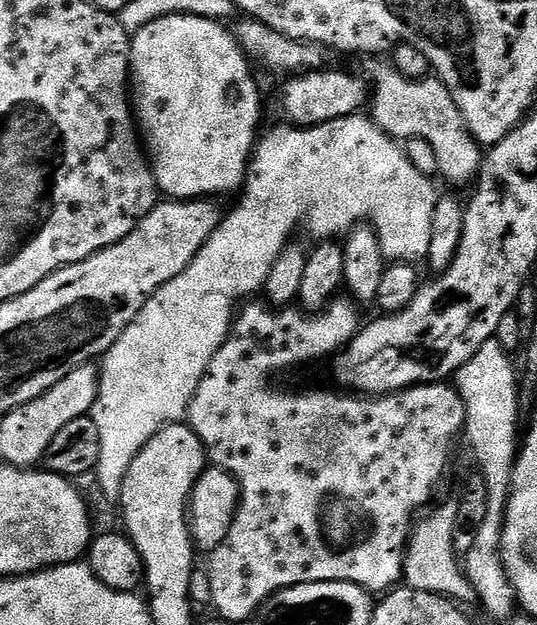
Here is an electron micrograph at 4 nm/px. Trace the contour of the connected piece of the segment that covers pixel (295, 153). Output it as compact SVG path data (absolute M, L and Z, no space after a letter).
M360 112L351 114L348 118L339 118L333 122L327 122L321 126L297 128L291 124L283 125L274 127L265 138L263 135L257 141L256 148L252 151L248 164L248 177L242 187L244 199L229 214L227 211L221 217L218 228L214 228L210 240L206 240L206 244L202 244L198 256L194 256L194 260L190 260L187 268L178 276L174 276L174 280L170 280L165 286L158 288L158 292L154 292L154 296L150 296L150 300L144 305L142 312L138 312L136 319L126 327L122 332L122 336L108 349L107 354L103 355L102 363L104 362L104 366L101 365L99 367L100 387L98 388L96 402L92 405L90 417L94 420L94 424L98 424L98 440L102 440L102 452L98 456L94 479L96 478L97 484L100 485L101 492L106 497L112 498L112 500L119 499L122 492L122 484L126 480L126 472L130 468L130 464L134 464L134 456L138 456L138 452L142 452L145 444L150 440L154 440L154 436L162 428L175 426L187 419L188 406L192 402L194 392L198 388L198 384L203 380L204 373L214 356L214 352L218 352L218 348L222 348L222 344L226 341L232 329L234 311L237 309L238 303L241 300L251 299L263 291L266 284L266 276L270 276L270 268L274 268L274 260L278 260L278 256L284 251L285 246L293 241L292 233L299 226L304 226L305 232L310 237L316 238L315 240L336 240L341 236L347 235L348 231L353 230L355 226L370 223L376 229L380 247L389 263L407 262L416 264L419 263L419 258L421 261L428 257L430 224L434 221L434 208L436 207L438 191L436 191L435 184L432 183L435 181L429 175L418 172L418 168L414 168L414 164L410 164L408 154L397 139L392 138L386 132L382 132L382 128L378 128L371 117L365 116Z

